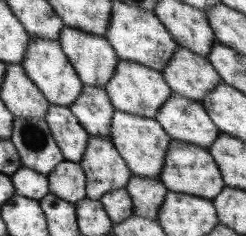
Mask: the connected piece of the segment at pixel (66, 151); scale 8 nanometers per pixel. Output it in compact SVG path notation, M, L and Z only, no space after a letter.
M48 104L44 120L50 129L54 142L62 153L63 159L71 163L79 163L89 135L79 125L70 109Z

